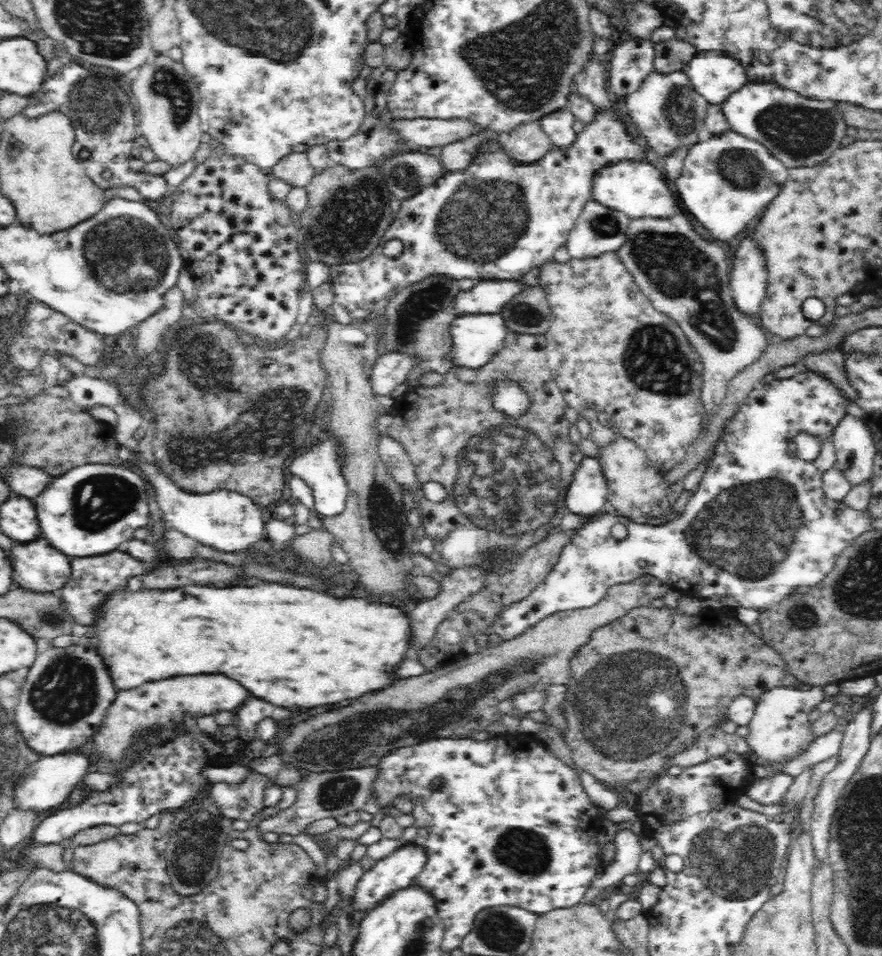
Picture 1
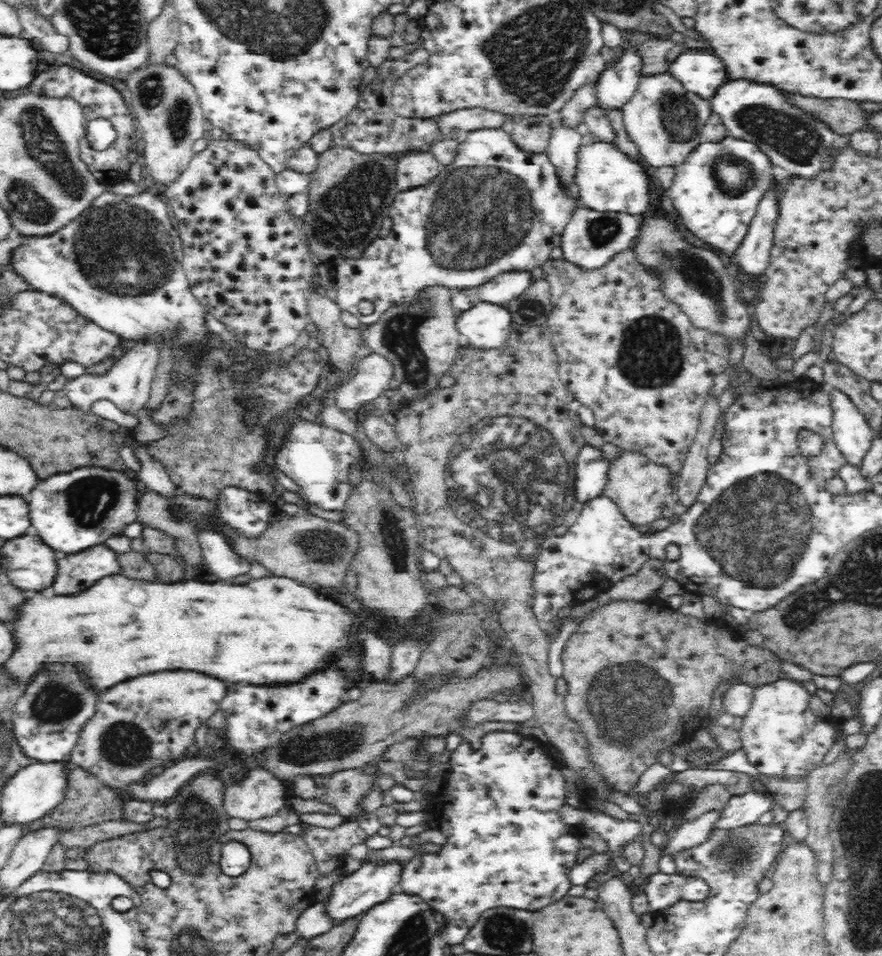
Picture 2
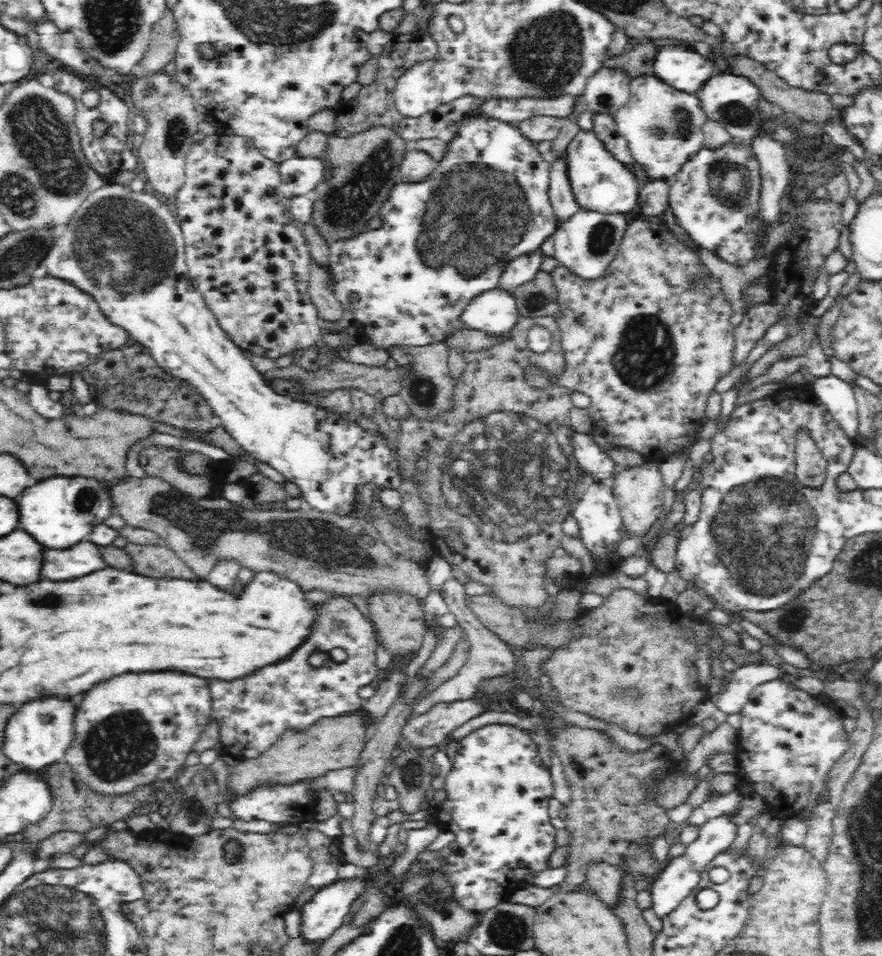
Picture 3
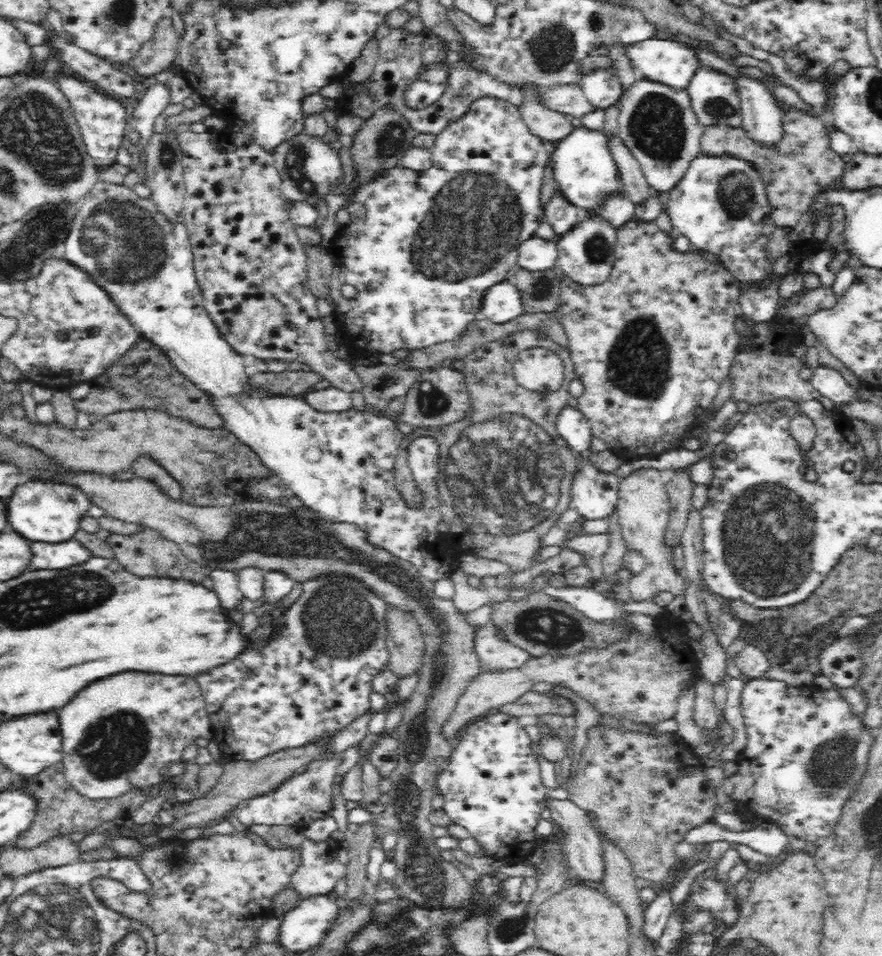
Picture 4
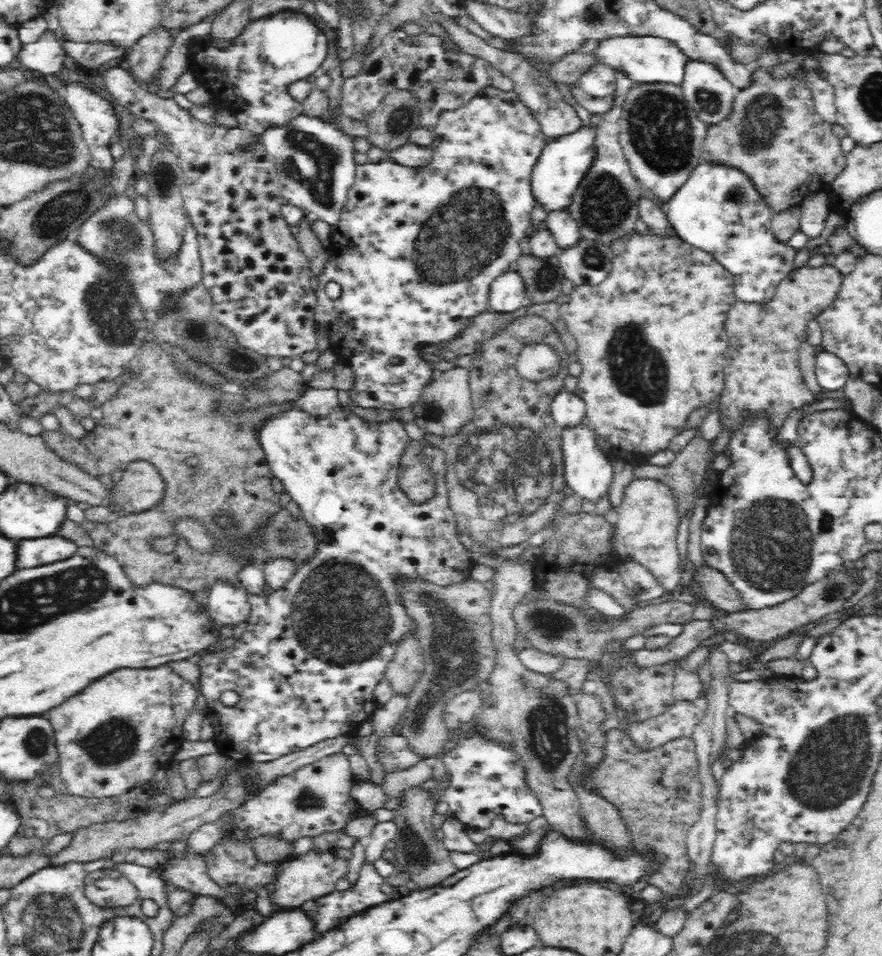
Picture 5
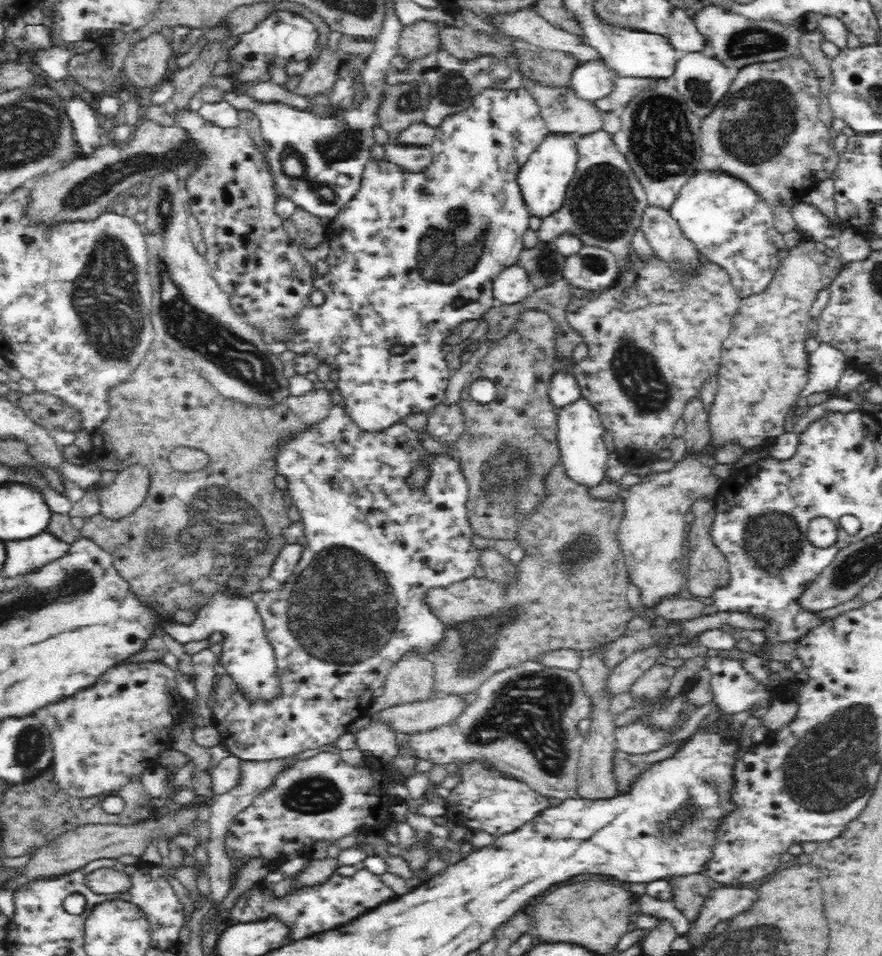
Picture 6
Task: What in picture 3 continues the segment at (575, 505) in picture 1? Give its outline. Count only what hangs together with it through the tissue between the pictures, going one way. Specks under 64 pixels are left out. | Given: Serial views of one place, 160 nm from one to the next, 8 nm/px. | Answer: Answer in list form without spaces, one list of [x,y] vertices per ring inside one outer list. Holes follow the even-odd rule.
[[[570,432],[573,456],[576,457],[581,471],[587,471],[594,479],[612,480],[617,472],[614,471],[614,460],[602,451],[592,439],[593,432]]]

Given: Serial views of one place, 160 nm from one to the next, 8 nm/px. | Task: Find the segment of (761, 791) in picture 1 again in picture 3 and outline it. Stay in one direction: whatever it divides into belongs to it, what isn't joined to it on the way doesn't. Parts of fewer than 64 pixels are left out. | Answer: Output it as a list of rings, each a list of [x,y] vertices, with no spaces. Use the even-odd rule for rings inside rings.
[[[721,816],[710,820],[699,828],[698,836],[687,846],[687,849],[669,859],[668,866],[664,867],[663,873],[651,881],[649,886],[652,894],[652,910],[662,920],[666,918],[676,907],[698,888],[702,871],[710,868],[711,860],[729,848],[735,838],[737,826],[731,824],[730,817]]]

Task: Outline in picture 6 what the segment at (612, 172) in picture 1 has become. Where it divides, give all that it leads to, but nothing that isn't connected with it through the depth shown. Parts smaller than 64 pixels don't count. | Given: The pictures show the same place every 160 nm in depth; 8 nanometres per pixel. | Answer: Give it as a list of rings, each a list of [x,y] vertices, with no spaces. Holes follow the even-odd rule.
[[[550,134],[521,164],[516,174],[517,188],[520,189],[525,209],[532,217],[542,220],[561,206],[565,198],[565,190],[575,170],[576,160],[575,137],[566,134]]]

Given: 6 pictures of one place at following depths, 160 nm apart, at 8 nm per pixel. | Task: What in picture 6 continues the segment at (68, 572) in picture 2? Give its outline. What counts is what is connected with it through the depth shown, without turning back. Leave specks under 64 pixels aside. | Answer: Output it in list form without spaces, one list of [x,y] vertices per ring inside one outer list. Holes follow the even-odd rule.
[[[47,530],[28,540],[4,544],[6,544],[6,560],[2,572],[10,578],[34,572],[46,566],[48,562],[54,562],[68,550],[69,546],[69,543],[56,538]]]

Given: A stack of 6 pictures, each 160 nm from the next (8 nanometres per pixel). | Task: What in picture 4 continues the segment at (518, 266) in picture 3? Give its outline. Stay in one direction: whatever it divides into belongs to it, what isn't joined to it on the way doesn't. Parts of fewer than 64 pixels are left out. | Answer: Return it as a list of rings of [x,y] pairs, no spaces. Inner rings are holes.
[[[537,236],[525,238],[516,248],[520,251],[518,265],[528,270],[544,270],[558,264],[557,258],[559,238],[544,240]]]

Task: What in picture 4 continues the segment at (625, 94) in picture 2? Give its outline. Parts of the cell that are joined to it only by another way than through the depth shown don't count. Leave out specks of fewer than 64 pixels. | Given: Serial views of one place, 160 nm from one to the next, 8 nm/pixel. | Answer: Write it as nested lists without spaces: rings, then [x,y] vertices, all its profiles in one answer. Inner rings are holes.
[[[599,68],[582,75],[578,84],[588,100],[599,109],[610,106],[616,98],[620,98],[620,81],[610,68]]]

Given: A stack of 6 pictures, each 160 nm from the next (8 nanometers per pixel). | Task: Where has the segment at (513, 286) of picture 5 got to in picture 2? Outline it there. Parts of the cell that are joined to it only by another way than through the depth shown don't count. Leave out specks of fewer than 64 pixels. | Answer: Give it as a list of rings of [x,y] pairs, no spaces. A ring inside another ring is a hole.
[[[481,298],[468,310],[460,311],[457,314],[457,330],[466,335],[470,345],[479,348],[500,347],[511,333],[513,316],[506,304],[498,304]]]

